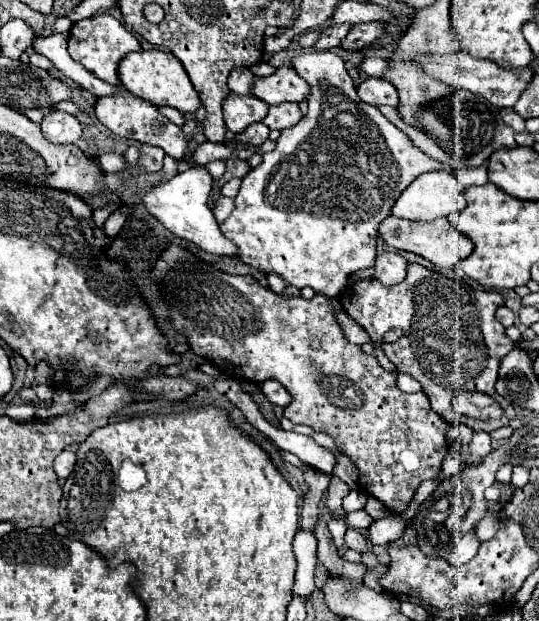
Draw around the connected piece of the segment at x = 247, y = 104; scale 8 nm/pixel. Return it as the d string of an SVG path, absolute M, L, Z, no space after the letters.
M231 93L223 103L223 119L231 133L241 133L249 123L261 121L267 115L269 105L257 97L239 97Z

